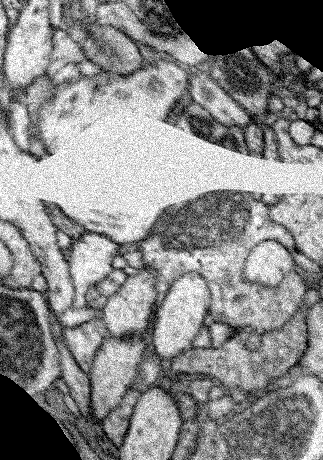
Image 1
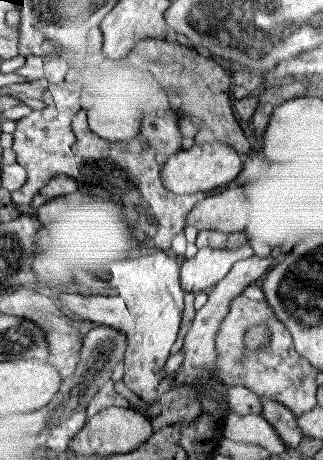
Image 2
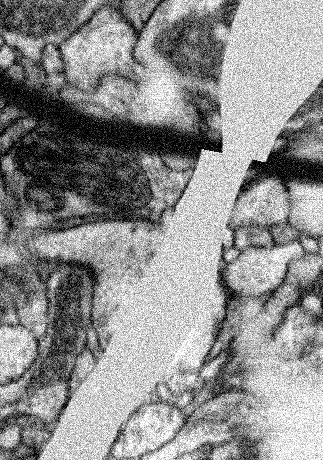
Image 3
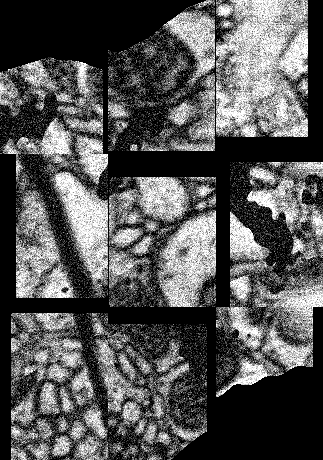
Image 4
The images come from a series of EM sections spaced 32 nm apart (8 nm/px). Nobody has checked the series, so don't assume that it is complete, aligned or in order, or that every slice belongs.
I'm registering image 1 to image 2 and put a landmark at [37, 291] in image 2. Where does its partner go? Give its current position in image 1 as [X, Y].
[194, 66]

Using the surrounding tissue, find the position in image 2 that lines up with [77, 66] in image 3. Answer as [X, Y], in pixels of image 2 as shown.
[115, 36]

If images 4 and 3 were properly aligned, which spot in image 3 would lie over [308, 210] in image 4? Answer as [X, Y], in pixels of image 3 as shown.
[172, 403]

